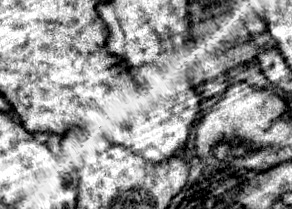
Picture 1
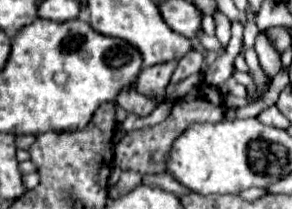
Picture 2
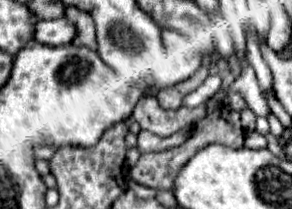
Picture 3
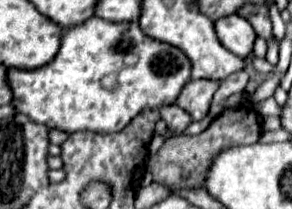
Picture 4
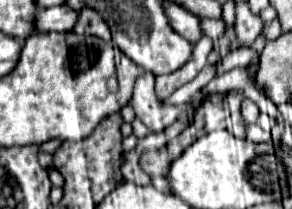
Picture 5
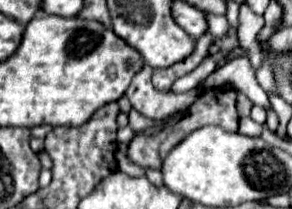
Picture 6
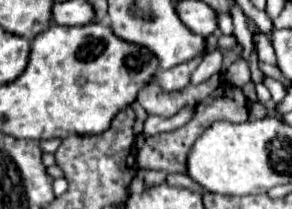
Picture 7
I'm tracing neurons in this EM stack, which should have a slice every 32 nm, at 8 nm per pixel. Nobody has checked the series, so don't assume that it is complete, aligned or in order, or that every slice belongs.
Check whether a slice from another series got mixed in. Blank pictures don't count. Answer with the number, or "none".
1

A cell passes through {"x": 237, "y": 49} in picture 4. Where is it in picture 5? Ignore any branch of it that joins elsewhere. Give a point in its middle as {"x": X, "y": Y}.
{"x": 186, "y": 24}

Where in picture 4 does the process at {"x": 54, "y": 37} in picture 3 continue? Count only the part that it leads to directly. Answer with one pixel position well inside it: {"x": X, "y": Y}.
{"x": 122, "y": 7}

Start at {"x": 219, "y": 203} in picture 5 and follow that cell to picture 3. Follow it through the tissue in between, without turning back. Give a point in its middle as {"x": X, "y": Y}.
{"x": 222, "y": 184}

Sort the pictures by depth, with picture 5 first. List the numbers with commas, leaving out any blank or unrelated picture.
5, 6, 3, 7, 2, 4

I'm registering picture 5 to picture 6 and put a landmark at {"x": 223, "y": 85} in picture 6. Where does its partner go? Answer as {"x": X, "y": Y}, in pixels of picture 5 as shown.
{"x": 226, "y": 91}

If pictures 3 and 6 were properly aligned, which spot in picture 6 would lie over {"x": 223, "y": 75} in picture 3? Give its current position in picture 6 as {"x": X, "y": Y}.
{"x": 218, "y": 59}

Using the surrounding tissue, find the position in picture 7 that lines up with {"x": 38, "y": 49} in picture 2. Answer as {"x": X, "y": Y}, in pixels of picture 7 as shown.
{"x": 59, "y": 55}

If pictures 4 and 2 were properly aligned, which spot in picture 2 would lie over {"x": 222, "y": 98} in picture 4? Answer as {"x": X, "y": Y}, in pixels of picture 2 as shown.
{"x": 180, "y": 83}

